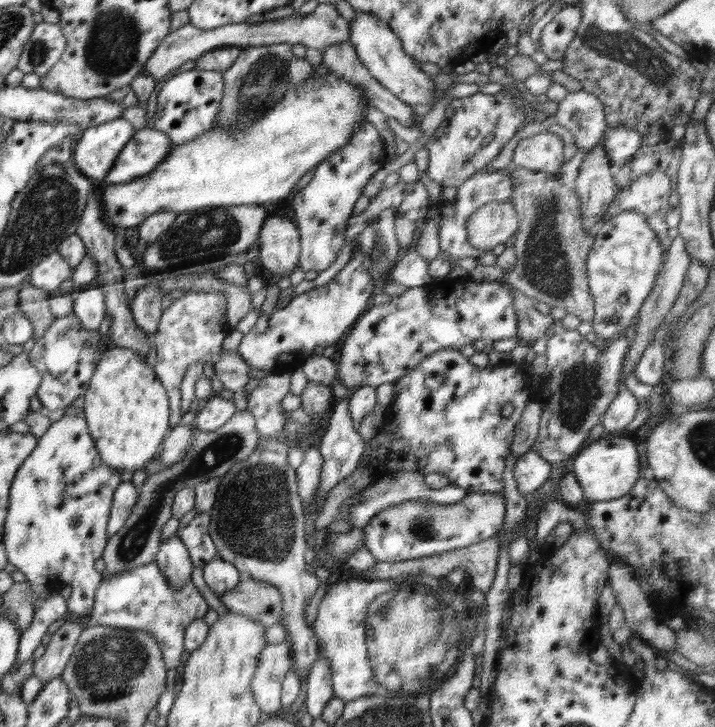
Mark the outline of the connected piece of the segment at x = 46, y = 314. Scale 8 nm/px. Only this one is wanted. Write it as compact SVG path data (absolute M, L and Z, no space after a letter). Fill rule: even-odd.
M30 284L22 288L19 293L19 312L32 323L33 336L36 337L36 340L48 331L50 324L55 320L49 310L47 296L48 292L46 290L33 288Z

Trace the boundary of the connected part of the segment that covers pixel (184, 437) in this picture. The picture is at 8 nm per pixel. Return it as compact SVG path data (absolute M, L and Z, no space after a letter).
M180 424L169 429L162 441L162 450L158 451L158 462L164 466L175 465L186 455L194 439L194 425Z

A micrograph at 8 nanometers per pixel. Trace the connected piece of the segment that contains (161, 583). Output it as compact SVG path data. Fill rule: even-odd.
M152 561L128 572L103 579L96 590L94 606L88 617L92 625L130 628L152 634L154 640L158 642L166 668L173 670L182 664L182 656L186 654L184 652L186 627L194 620L203 619L209 608L208 602L193 581L186 581L182 587L172 587L164 572L160 571L155 561Z

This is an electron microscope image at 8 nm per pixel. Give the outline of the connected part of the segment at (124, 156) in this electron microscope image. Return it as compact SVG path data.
M151 126L135 131L106 175L108 184L140 179L154 171L172 149L170 138Z

